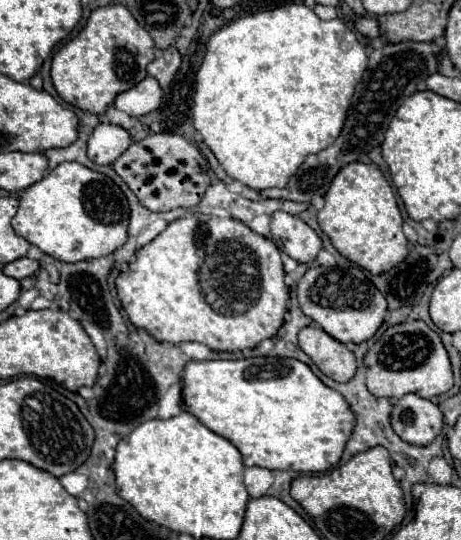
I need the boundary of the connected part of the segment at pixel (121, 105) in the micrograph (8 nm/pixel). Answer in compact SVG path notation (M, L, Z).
M147 76L133 88L117 94L113 100L113 108L123 110L131 116L143 116L143 114L159 108L161 96L163 96L163 90L161 90L159 82L151 76Z

